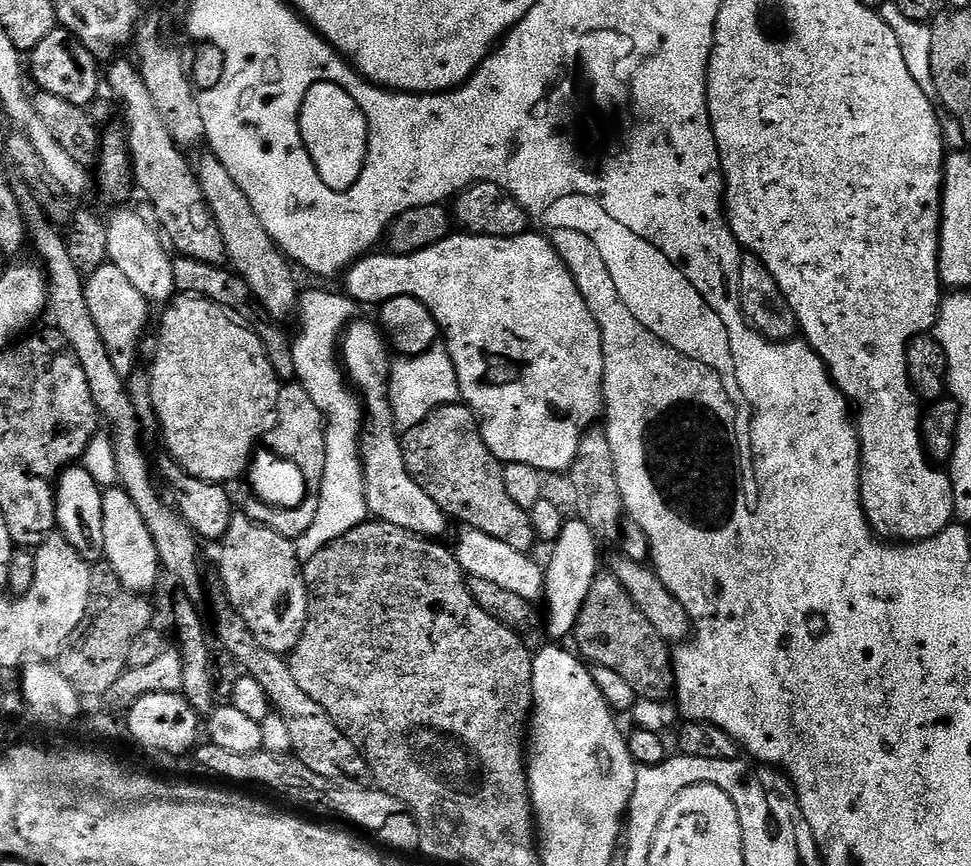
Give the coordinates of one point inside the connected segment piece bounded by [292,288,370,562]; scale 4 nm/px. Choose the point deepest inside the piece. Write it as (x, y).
(342, 506)

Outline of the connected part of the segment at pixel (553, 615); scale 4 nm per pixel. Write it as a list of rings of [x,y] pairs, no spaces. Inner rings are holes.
[[[578,518],[569,519],[562,526],[562,534],[551,545],[552,561],[546,564],[546,585],[543,603],[548,603],[548,632],[553,641],[564,642],[576,630],[578,614],[582,610],[582,602],[586,602],[586,594],[590,594],[590,586],[594,586],[600,568],[600,552],[596,536]]]

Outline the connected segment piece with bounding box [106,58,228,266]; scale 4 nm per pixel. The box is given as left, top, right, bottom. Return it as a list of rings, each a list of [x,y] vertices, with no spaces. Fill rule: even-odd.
[[[124,58],[113,59],[107,65],[106,88],[116,95],[124,111],[124,120],[128,123],[126,135],[132,155],[135,187],[144,188],[148,195],[147,203],[155,212],[159,231],[170,244],[172,239],[171,247],[176,247],[180,256],[206,264],[223,265],[228,260],[226,242],[222,242],[222,230],[218,230],[218,222],[202,194],[195,167],[191,163],[188,165],[185,149],[176,145],[170,130],[166,130],[166,122],[162,122],[162,114],[158,114],[158,106],[154,106],[154,94],[150,94],[150,89],[146,87],[139,67],[131,59],[120,59]]]

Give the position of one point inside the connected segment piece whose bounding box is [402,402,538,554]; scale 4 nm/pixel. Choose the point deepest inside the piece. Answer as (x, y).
(446, 454)

